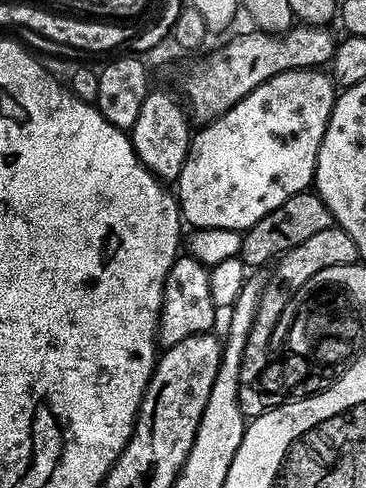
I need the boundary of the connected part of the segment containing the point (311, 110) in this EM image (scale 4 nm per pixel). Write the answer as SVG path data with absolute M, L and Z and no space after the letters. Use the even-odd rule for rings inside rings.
M295 69L251 89L227 113L204 124L189 140L189 152L175 181L182 220L190 228L244 232L295 193L310 190L319 145L339 88L328 70Z

